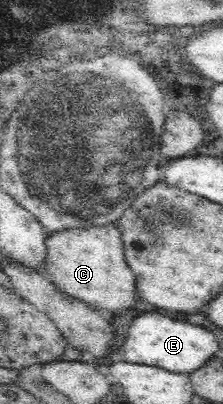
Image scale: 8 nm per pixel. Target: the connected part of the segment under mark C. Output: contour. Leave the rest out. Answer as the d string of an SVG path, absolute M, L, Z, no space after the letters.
M114 223L47 231L45 246L44 273L63 293L83 300L91 308L107 309L117 315L135 308L135 274L125 262L121 232Z

